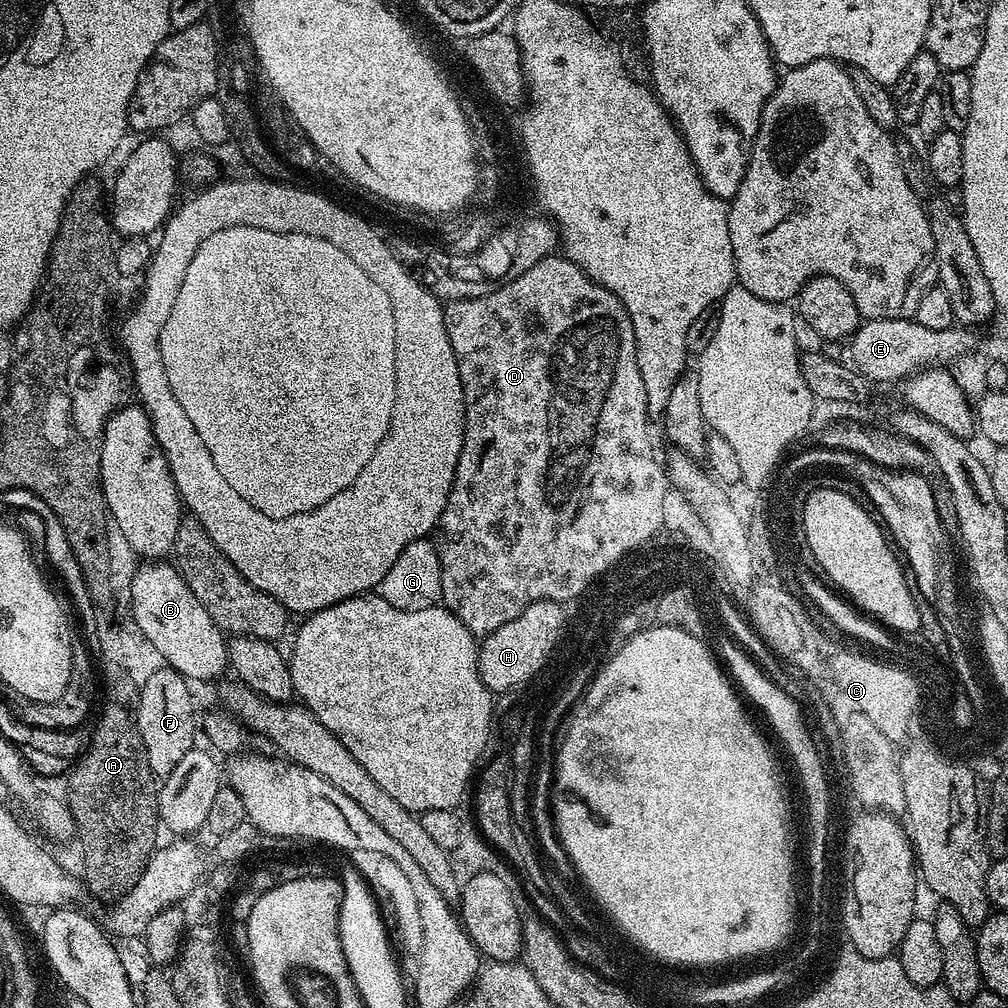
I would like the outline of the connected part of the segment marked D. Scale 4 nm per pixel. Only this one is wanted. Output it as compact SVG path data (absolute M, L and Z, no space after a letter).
M551 254L542 258L521 277L511 277L507 282L493 287L492 292L485 296L447 301L444 304L444 321L446 322L446 334L450 338L450 346L454 346L454 358L458 362L458 370L462 378L464 441L462 442L462 454L458 458L458 466L450 490L450 498L446 502L434 529L434 543L438 554L438 562L441 563L440 599L443 607L455 614L458 622L462 622L462 626L466 626L466 630L470 630L473 636L477 638L483 638L494 630L498 630L498 626L510 622L510 618L518 618L518 614L522 610L526 610L526 606L530 606L535 600L560 602L564 601L562 598L572 600L575 596L582 595L584 591L585 595L592 584L588 576L596 576L596 572L600 572L600 568L604 568L604 564L612 564L612 560L616 560L616 556L620 556L620 552L624 552L624 548L632 548L632 544L636 544L636 540L644 540L644 536L648 536L648 532L652 532L652 528L656 528L656 520L660 520L660 502L654 502L656 498L652 498L652 500L646 498L646 488L648 488L646 486L646 460L650 462L650 456L657 456L658 454L650 454L650 449L654 447L654 441L652 441L651 434L648 433L650 417L648 415L648 403L646 402L646 386L642 386L642 370L638 370L636 339L634 338L634 326L630 322L630 314L624 309L624 303L613 292L606 290L600 284L595 284L578 265L570 262L563 255Z

